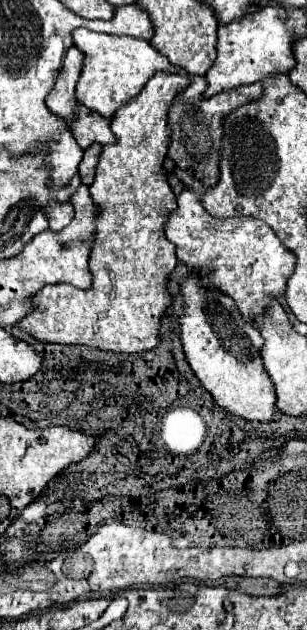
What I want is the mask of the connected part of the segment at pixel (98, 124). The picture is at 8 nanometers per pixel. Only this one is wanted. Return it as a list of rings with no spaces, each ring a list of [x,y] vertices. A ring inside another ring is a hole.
[[[79,106],[79,114],[73,124],[73,136],[83,150],[93,142],[99,142],[103,146],[115,142],[115,136],[109,128],[109,120],[99,116],[97,112],[91,112],[85,106]]]

